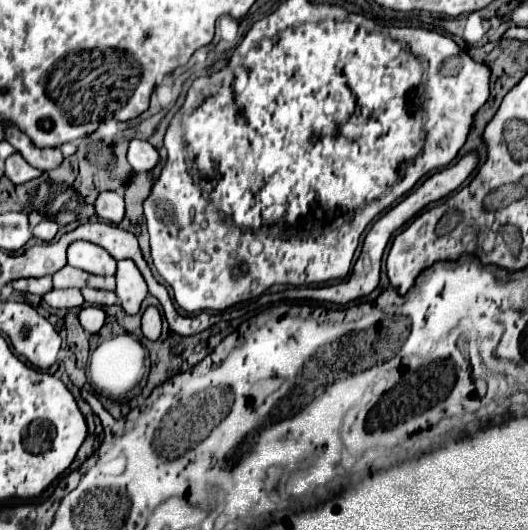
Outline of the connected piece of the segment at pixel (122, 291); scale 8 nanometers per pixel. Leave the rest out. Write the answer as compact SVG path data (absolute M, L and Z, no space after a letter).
M123 259L117 261L117 273L115 273L115 295L119 299L119 305L127 315L135 315L141 307L141 301L147 297L147 285L135 267L135 263Z

